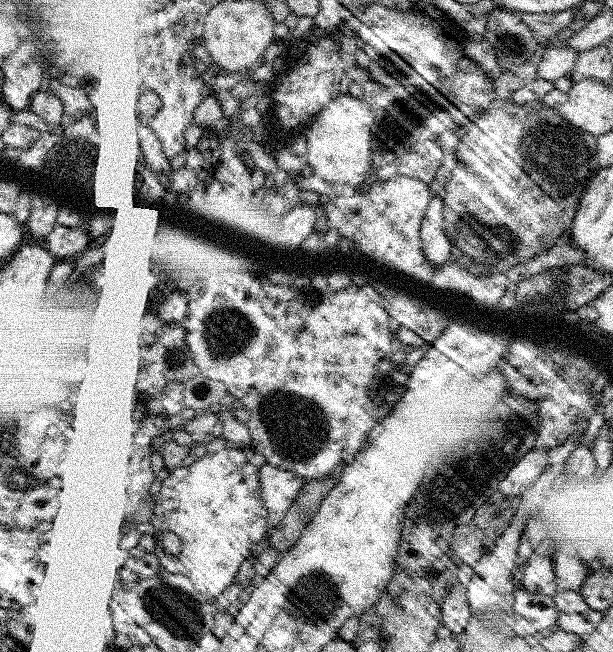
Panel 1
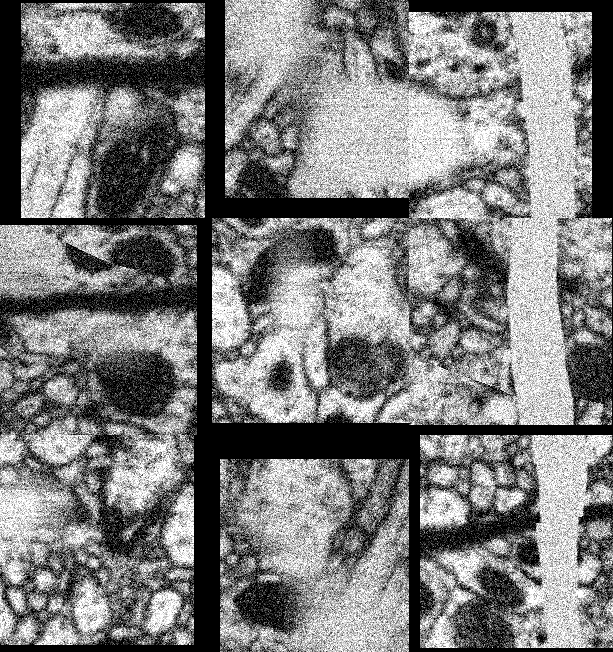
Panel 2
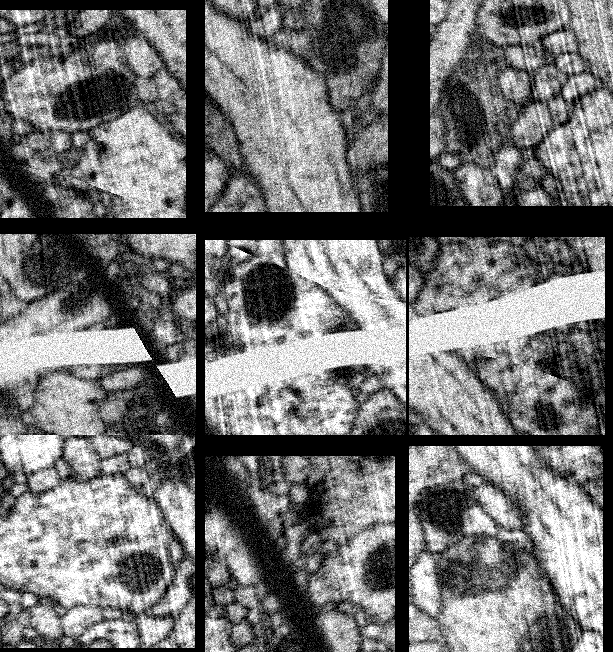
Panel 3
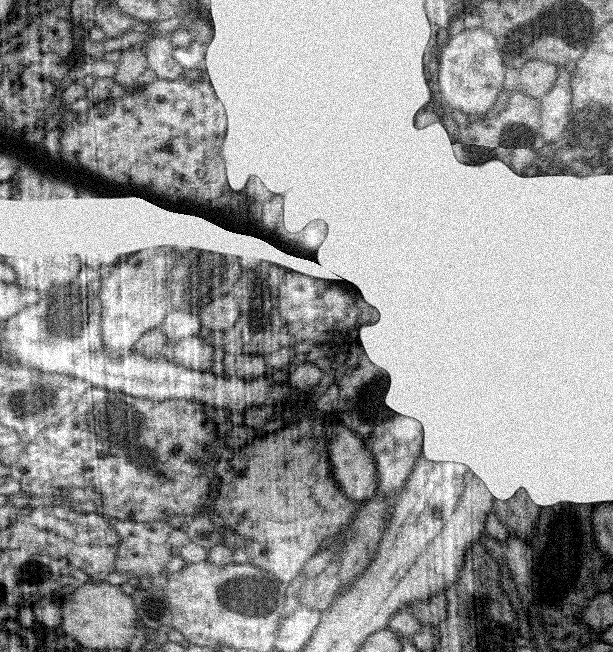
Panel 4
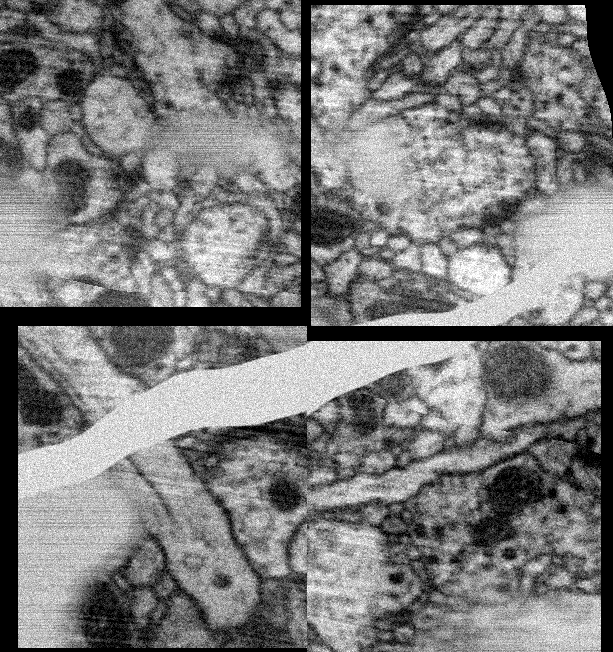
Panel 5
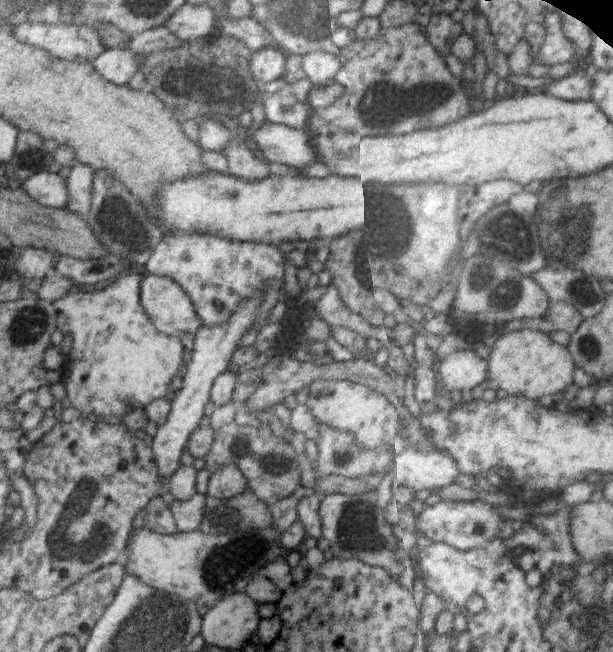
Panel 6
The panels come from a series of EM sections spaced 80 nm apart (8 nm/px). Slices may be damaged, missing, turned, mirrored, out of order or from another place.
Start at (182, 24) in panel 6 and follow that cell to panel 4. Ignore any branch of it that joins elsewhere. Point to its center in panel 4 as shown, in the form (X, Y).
(601, 613)

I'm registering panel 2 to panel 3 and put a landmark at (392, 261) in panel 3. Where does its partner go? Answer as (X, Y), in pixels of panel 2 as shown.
(110, 150)

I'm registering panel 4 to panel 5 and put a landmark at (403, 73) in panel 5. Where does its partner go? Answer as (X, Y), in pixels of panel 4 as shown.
(190, 44)

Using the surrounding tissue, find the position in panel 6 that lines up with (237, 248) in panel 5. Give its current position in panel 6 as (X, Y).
(350, 430)

